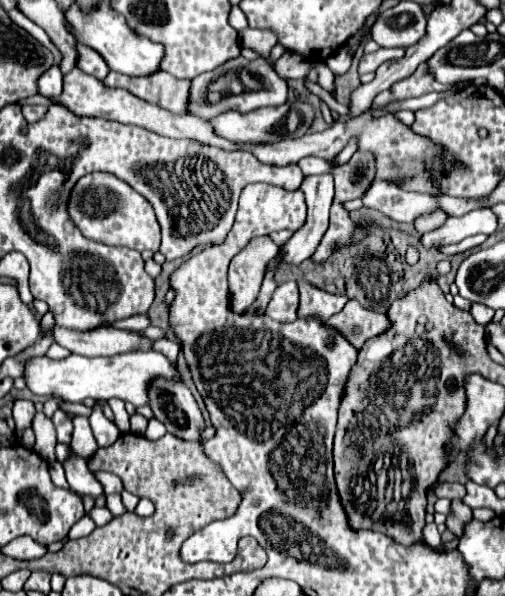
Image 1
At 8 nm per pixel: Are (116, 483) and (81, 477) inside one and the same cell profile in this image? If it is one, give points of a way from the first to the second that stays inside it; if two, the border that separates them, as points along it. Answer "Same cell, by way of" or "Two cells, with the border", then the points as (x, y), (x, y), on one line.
Two cells, with the border (93, 471), (93, 475), (96, 477), (96, 480), (100, 482), (101, 487), (104, 489), (104, 494)

